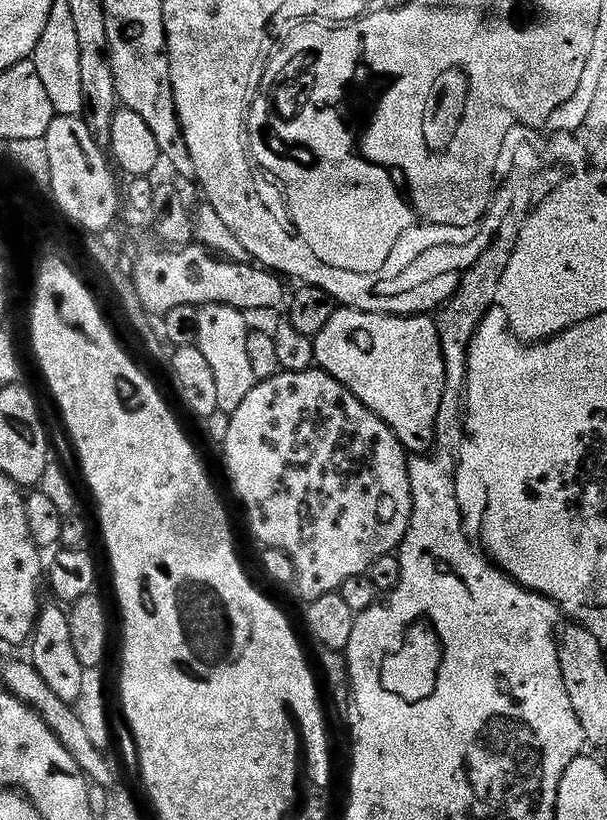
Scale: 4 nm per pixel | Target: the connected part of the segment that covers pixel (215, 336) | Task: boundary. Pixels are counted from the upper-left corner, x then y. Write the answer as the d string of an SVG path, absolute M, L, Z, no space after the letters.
M205 304L197 314L196 344L214 373L218 389L218 406L225 414L238 410L246 394L250 394L250 390L258 383L246 351L246 338L250 331L247 319L249 320L249 317L243 311L228 304Z

